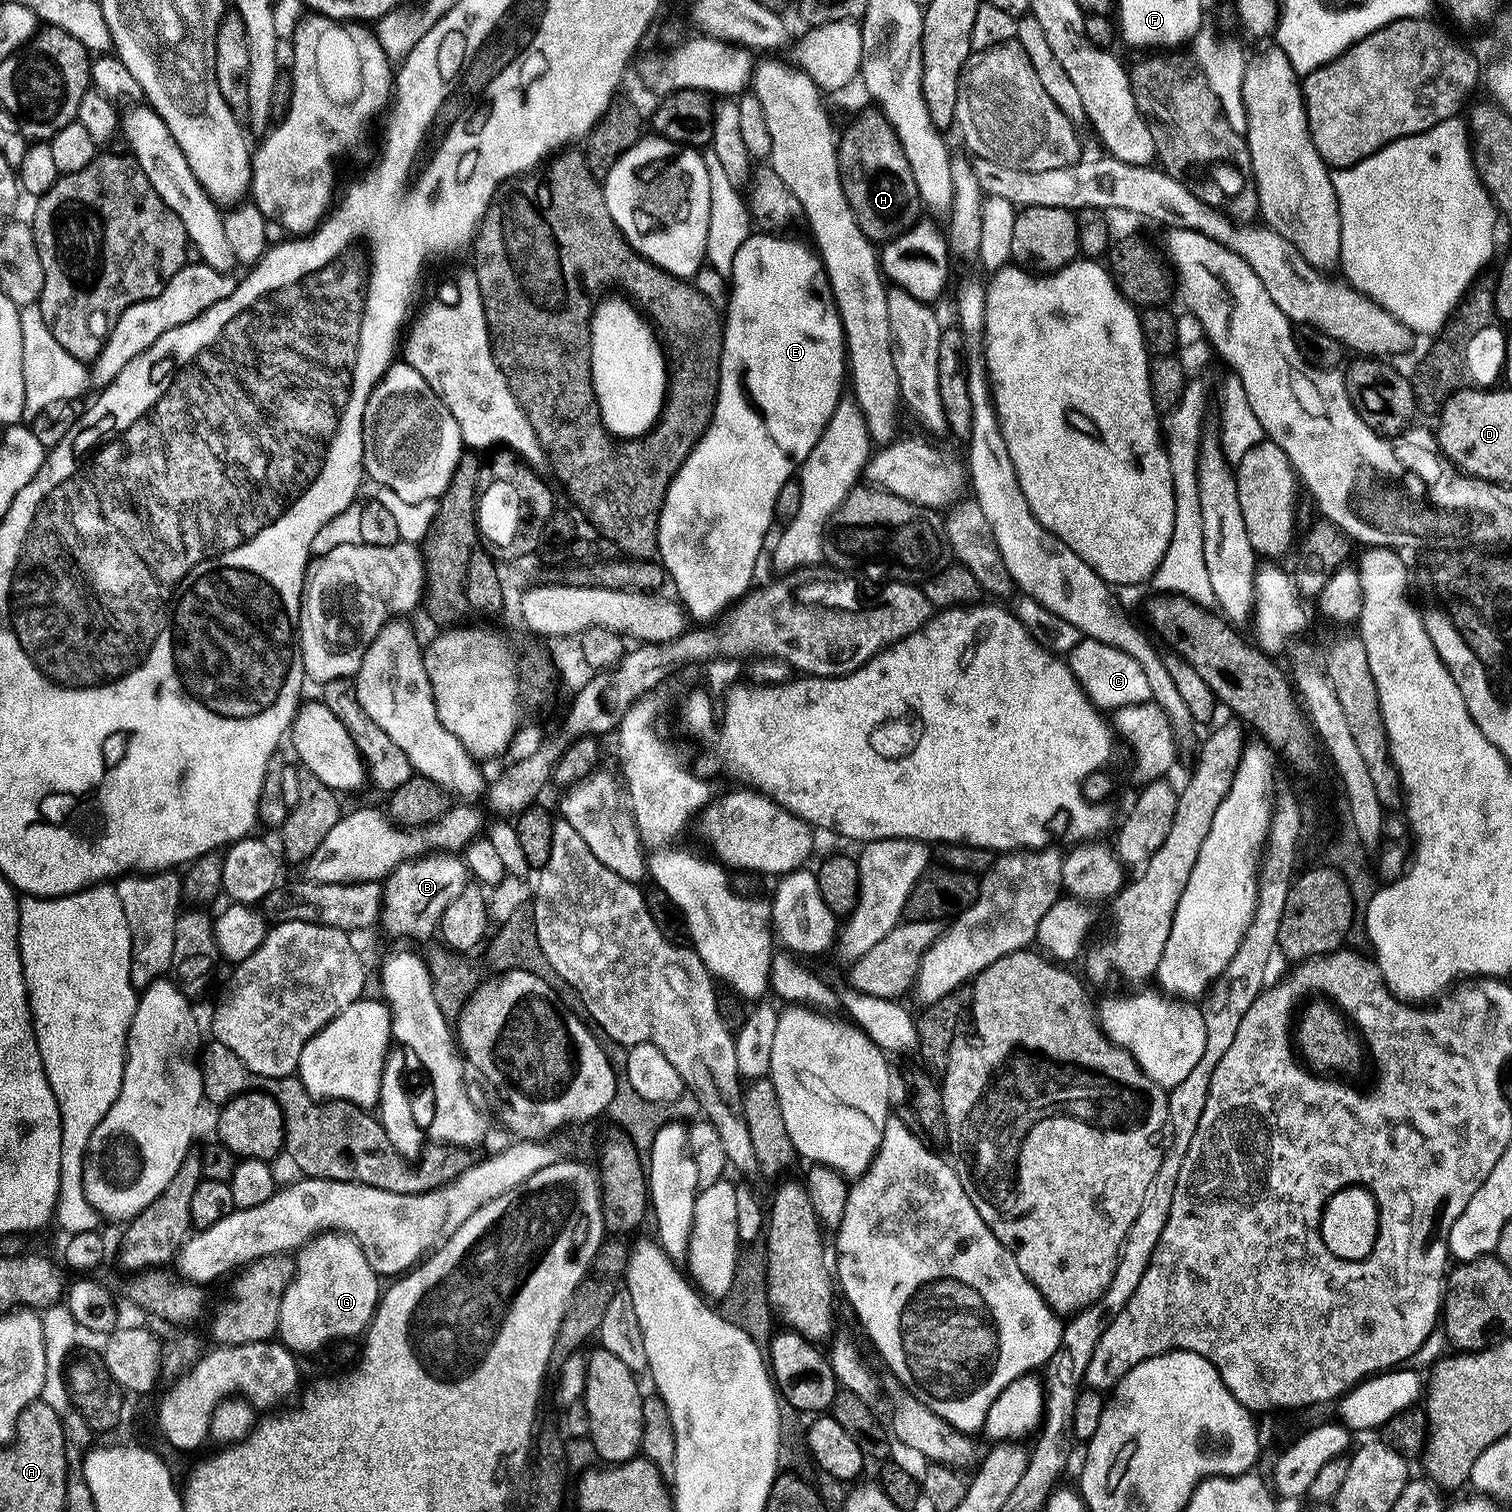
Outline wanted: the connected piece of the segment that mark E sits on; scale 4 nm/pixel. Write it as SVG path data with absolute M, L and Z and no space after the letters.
M754 234L738 250L738 258L734 258L734 270L730 277L732 283L732 301L726 308L724 324L724 353L721 360L721 384L718 394L718 406L708 428L708 433L700 439L690 458L682 466L682 470L674 478L670 490L664 499L664 509L660 512L660 529L658 530L658 560L665 573L676 583L676 592L686 609L687 615L696 622L715 622L725 615L737 602L753 591L752 579L756 576L756 567L760 564L760 555L764 552L764 543L768 540L768 531L776 520L776 503L788 483L810 458L814 446L822 438L830 418L834 418L834 410L841 402L842 393L846 388L846 377L850 365L846 355L844 324L840 320L840 310L832 295L832 286L828 282L828 271L824 262L811 247L799 244L796 240L787 240L784 234Z

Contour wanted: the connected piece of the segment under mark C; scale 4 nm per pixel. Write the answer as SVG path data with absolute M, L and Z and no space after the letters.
M1084 638L1067 657L1066 663L1084 693L1097 709L1129 708L1135 704L1149 703L1152 700L1150 681L1147 680L1142 666L1130 654L1126 654L1118 648L1111 648L1097 640Z

